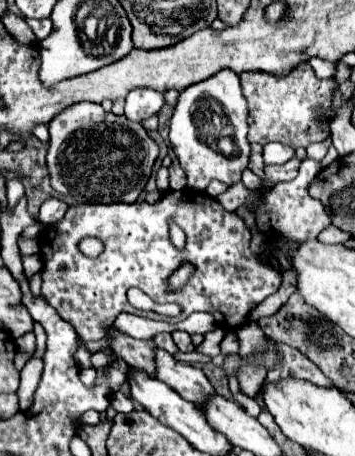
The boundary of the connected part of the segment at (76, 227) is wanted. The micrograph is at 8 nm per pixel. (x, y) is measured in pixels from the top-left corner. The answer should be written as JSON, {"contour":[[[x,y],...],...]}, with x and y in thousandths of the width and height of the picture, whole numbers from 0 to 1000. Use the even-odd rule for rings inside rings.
{"contour":[[[510,414],[510,419],[470,419],[448,441],[437,445],[313,445],[313,450],[211,450],[189,458],[189,471],[177,476],[177,489],[161,489],[155,498],[138,498],[110,511],[110,546],[115,546],[115,568],[127,581],[121,594],[121,629],[115,643],[127,656],[161,678],[161,686],[194,704],[217,735],[234,748],[262,748],[262,743],[290,743],[285,717],[301,717],[301,708],[318,708],[335,682],[380,686],[397,695],[420,695],[437,704],[476,704],[499,708],[527,700],[549,682],[583,682],[606,695],[611,717],[645,726],[668,721],[690,708],[701,682],[730,669],[746,651],[775,643],[792,625],[792,599],[786,590],[763,590],[746,577],[730,572],[730,564],[701,546],[707,529],[707,507],[673,480],[662,467],[634,463],[611,436],[589,432],[583,423],[566,419],[538,419]],[[476,489],[499,489],[521,515],[527,515],[527,537],[521,550],[504,555],[482,529],[476,529]],[[239,520],[273,520],[290,533],[290,555],[268,568],[234,564],[223,550],[223,529]],[[510,577],[544,577],[555,586],[549,603],[538,616],[504,634],[504,638],[476,638],[470,634],[470,607],[510,581]],[[392,629],[403,643],[414,643],[437,664],[504,664],[515,673],[515,686],[504,695],[459,695],[437,682],[392,682],[358,660],[358,634]]]}

